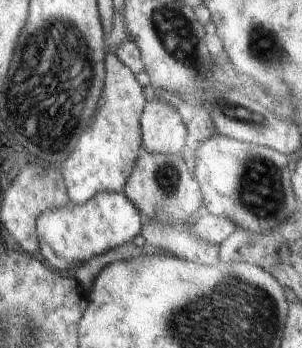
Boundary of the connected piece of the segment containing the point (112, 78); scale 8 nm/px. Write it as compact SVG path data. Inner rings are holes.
M106 51L104 65L105 80L97 105L97 117L89 123L83 135L79 135L77 147L71 157L58 168L72 205L87 203L99 191L124 193L125 183L142 149L140 120L146 101L143 87L135 74L119 61L115 53Z

